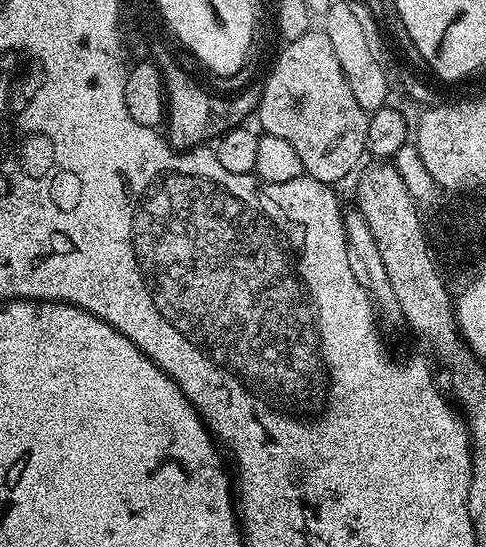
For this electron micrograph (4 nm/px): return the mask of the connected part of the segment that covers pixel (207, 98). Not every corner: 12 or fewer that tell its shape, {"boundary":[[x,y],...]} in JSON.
{"boundary":[[181,66],[160,67],[167,141],[212,143],[261,105],[261,86],[226,96]]}

